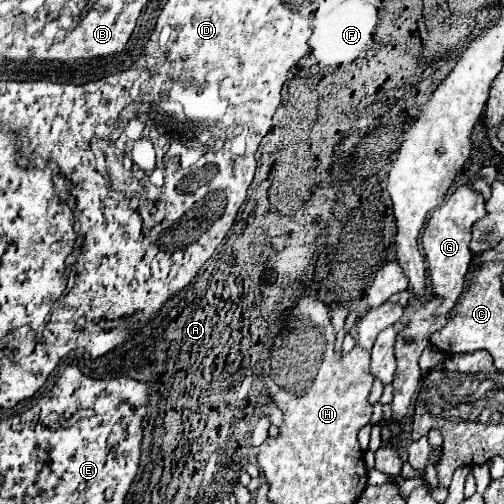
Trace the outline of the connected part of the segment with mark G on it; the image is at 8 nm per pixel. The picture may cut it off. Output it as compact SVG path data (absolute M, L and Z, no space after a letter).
M466 181L436 209L440 213L440 217L438 217L440 225L432 227L432 215L428 219L428 225L422 233L422 249L424 249L424 255L426 255L426 263L428 263L428 277L430 277L432 293L444 297L436 315L448 313L454 307L454 303L456 303L456 299L462 291L464 275L466 275L470 261L472 261L472 251L470 251L472 225L486 215L484 205L486 205L486 201L484 201L482 193L474 191L472 183Z

